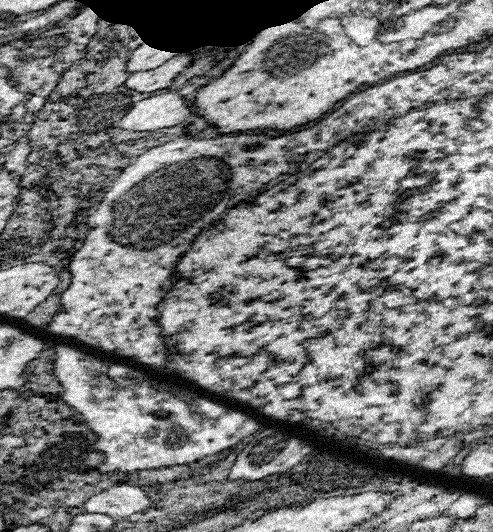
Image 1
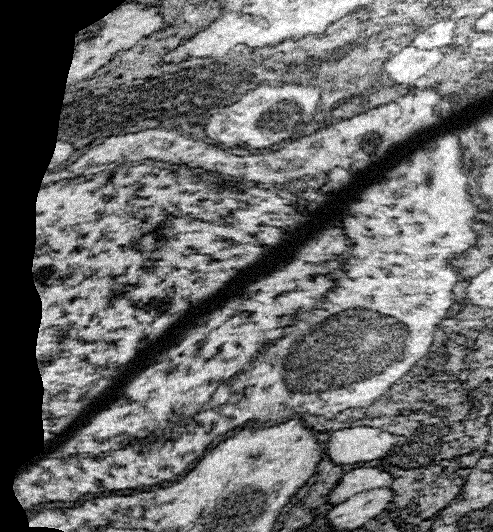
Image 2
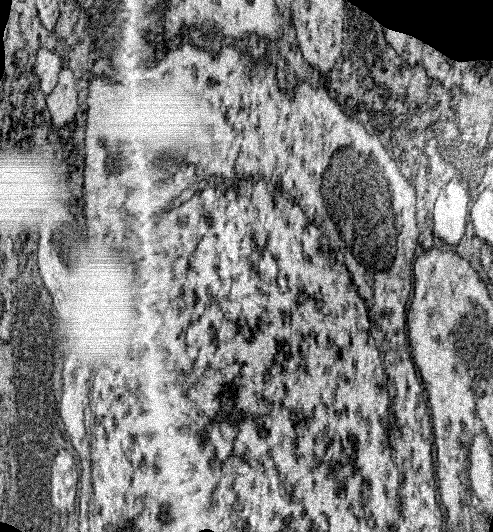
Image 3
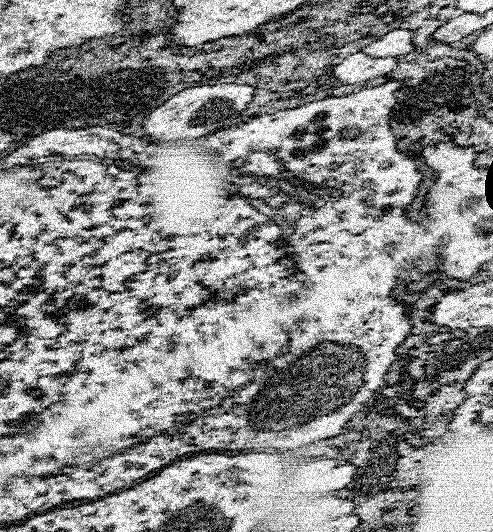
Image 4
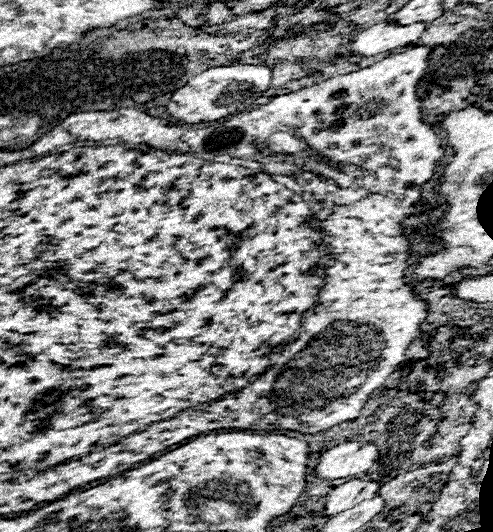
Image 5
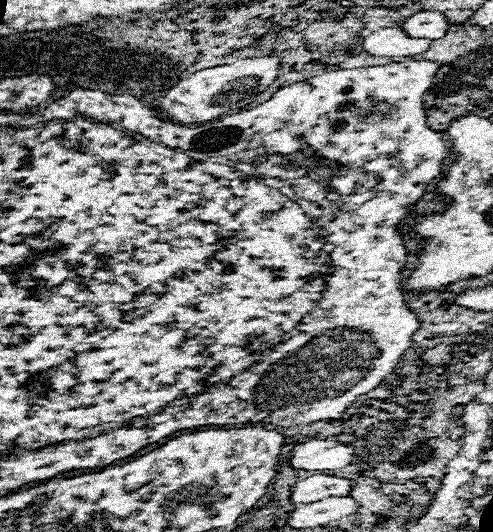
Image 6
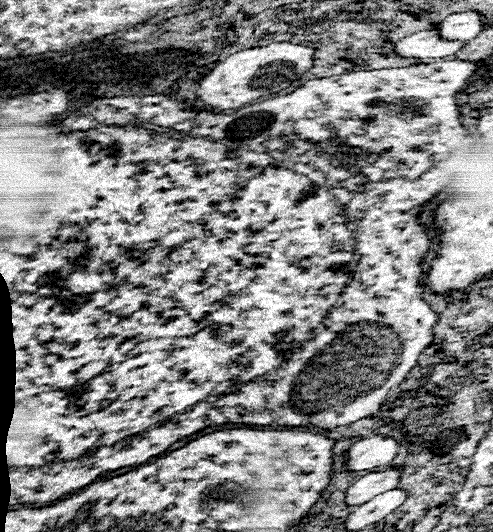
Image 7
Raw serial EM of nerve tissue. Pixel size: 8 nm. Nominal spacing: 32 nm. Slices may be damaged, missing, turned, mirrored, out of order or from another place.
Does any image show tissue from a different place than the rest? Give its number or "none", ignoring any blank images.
none

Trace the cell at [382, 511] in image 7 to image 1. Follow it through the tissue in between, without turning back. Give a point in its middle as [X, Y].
[150, 54]

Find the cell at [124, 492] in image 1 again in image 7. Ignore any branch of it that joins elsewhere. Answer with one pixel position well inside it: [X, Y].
[426, 45]

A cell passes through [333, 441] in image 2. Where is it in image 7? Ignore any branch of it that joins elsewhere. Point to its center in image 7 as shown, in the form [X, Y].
[374, 452]

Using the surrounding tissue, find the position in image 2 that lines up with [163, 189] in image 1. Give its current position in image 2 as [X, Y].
[344, 363]

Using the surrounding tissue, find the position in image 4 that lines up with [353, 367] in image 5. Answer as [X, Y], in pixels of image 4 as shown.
[338, 387]

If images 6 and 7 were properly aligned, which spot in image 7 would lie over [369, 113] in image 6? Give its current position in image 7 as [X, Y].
[398, 111]

